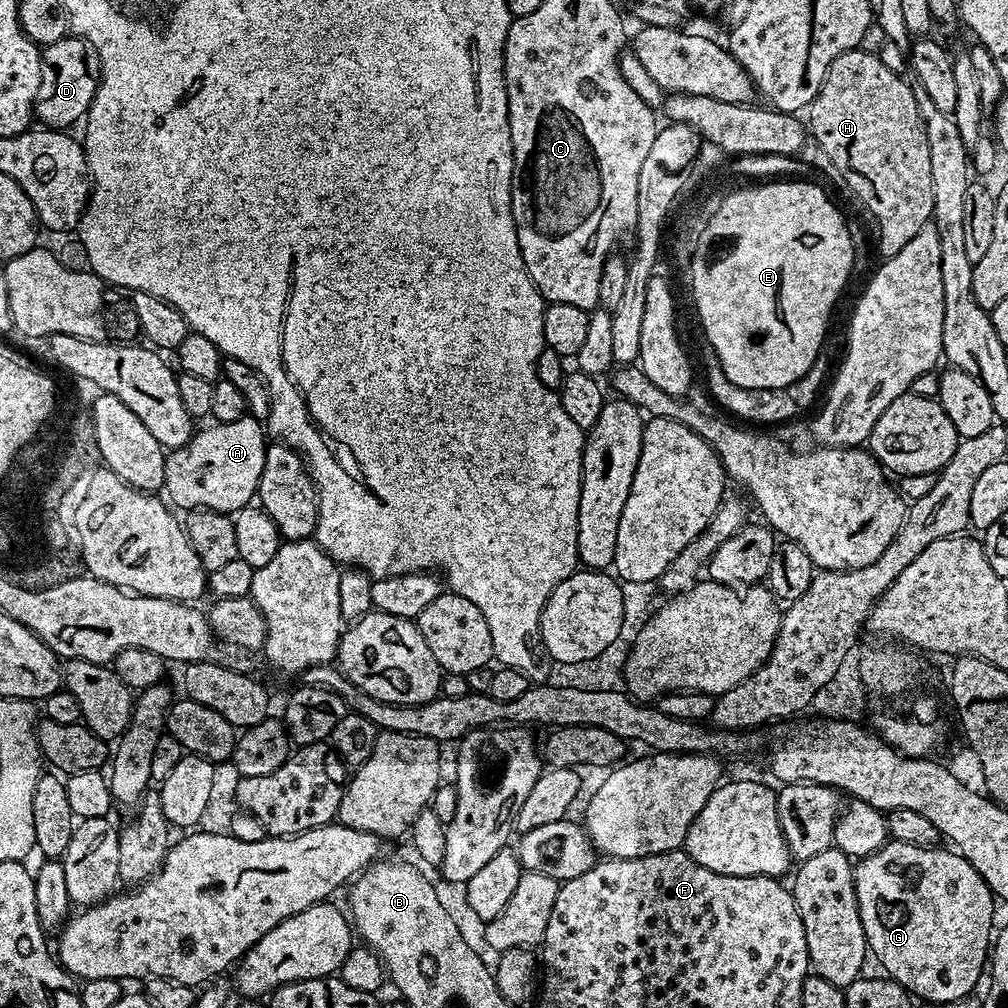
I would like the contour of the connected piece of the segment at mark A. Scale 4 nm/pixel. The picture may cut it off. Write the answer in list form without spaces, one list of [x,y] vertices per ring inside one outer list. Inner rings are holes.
[[[249,415],[238,418],[238,422],[213,423],[211,427],[199,429],[188,443],[167,453],[162,488],[172,492],[171,503],[177,509],[209,508],[234,514],[239,508],[249,507],[256,496],[269,446],[266,428]]]

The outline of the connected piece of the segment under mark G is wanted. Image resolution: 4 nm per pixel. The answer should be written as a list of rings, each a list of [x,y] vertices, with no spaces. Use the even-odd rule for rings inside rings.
[[[889,839],[874,854],[863,857],[855,865],[856,873],[854,874],[854,886],[858,894],[858,910],[862,918],[862,930],[868,939],[868,951],[881,964],[883,971],[887,973],[893,980],[897,980],[900,985],[906,989],[913,997],[921,996],[924,1000],[929,1000],[932,1006],[939,1006],[942,1002],[954,1002],[955,1000],[963,1000],[971,997],[972,992],[976,988],[976,983],[980,980],[980,975],[985,975],[986,965],[990,960],[990,941],[994,936],[994,927],[992,928],[992,904],[994,905],[994,897],[991,890],[986,886],[986,882],[978,874],[978,870],[974,870],[974,866],[970,866],[970,862],[966,862],[966,858],[955,850],[949,850],[944,846],[934,848],[923,848],[922,846],[910,846],[910,842],[898,842]]]

